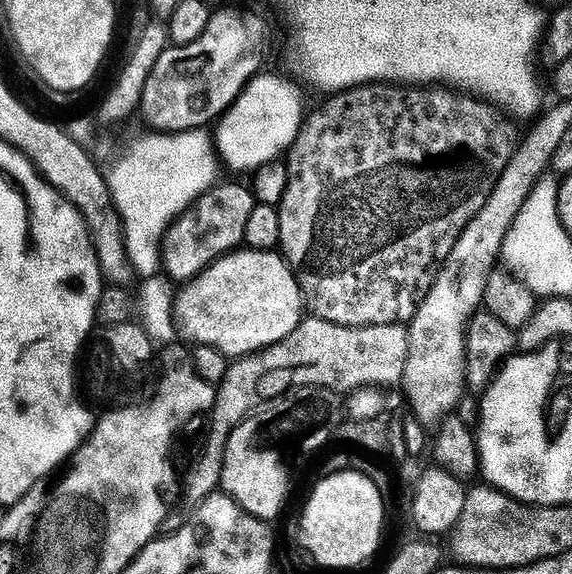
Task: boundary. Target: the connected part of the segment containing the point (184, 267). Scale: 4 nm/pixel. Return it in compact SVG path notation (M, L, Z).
M217 183L169 227L162 241L163 271L173 281L187 282L200 272L205 272L221 256L237 251L244 244L246 225L256 206L256 197L247 183Z

